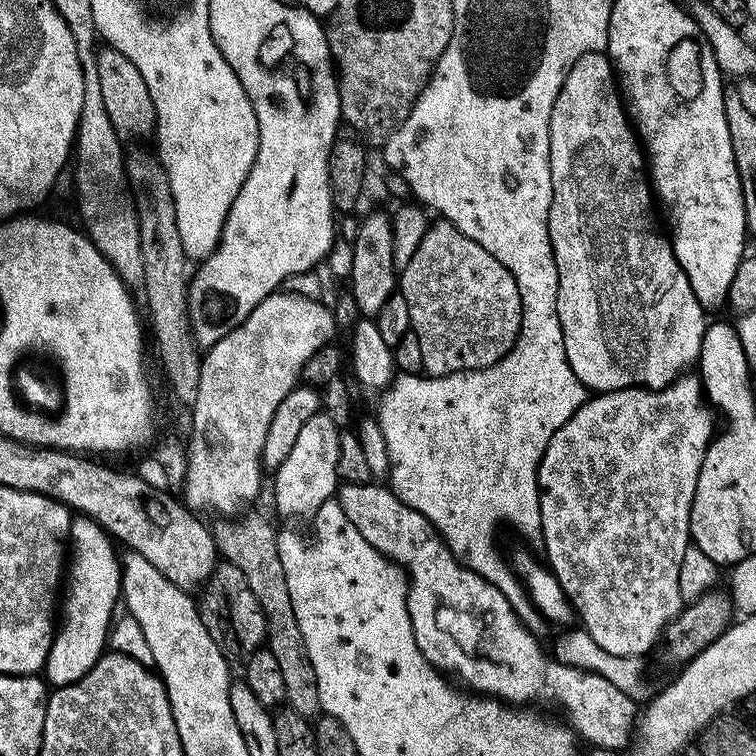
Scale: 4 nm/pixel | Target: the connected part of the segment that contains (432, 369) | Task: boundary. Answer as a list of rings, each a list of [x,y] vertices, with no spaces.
[[[448,220],[437,221],[437,224],[436,221],[429,223],[418,250],[414,250],[414,258],[399,269],[398,290],[406,298],[406,306],[410,306],[411,332],[422,346],[424,372],[430,376],[479,372],[496,364],[514,346],[522,322],[522,298],[510,270],[506,270],[490,250],[482,250],[474,238],[466,238],[466,234]]]

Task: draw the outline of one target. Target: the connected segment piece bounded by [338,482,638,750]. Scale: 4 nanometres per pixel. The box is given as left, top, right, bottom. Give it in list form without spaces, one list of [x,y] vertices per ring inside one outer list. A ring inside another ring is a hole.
[[[369,482],[367,484],[345,484],[341,483],[338,488],[338,501],[340,500],[339,515],[350,518],[350,522],[358,529],[358,534],[362,534],[362,538],[366,538],[366,542],[370,542],[370,546],[374,546],[374,550],[378,550],[387,560],[394,561],[404,569],[408,577],[408,613],[410,614],[410,622],[414,630],[414,638],[418,642],[418,650],[422,650],[422,654],[428,659],[434,667],[439,668],[445,674],[457,676],[461,680],[461,685],[467,686],[473,693],[495,698],[504,701],[506,704],[513,706],[532,706],[535,700],[557,700],[560,708],[565,712],[567,723],[573,732],[581,741],[589,740],[588,744],[597,748],[608,748],[613,750],[624,750],[629,747],[632,732],[634,736],[634,725],[638,720],[638,704],[637,701],[631,700],[626,694],[622,694],[622,690],[618,690],[618,686],[614,686],[614,682],[606,682],[606,678],[602,678],[596,672],[587,672],[581,668],[575,668],[569,664],[563,664],[553,658],[547,651],[540,649],[540,644],[535,640],[533,633],[527,624],[516,615],[516,612],[510,606],[510,602],[493,586],[490,581],[483,580],[478,574],[474,574],[470,569],[464,568],[456,561],[456,556],[445,545],[444,539],[440,537],[440,533],[426,517],[418,510],[414,510],[410,506],[406,506],[397,498],[391,487],[385,486],[380,482]]]

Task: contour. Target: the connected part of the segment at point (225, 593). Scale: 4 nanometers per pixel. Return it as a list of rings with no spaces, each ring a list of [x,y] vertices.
[[[227,562],[217,563],[200,594],[198,607],[202,622],[206,630],[210,630],[210,638],[214,638],[214,642],[218,642],[218,646],[223,648],[229,657],[247,658],[265,647],[268,638],[266,618],[262,614],[258,598],[254,598],[254,590],[250,590],[250,582],[246,582],[246,574],[242,574],[238,566]]]

